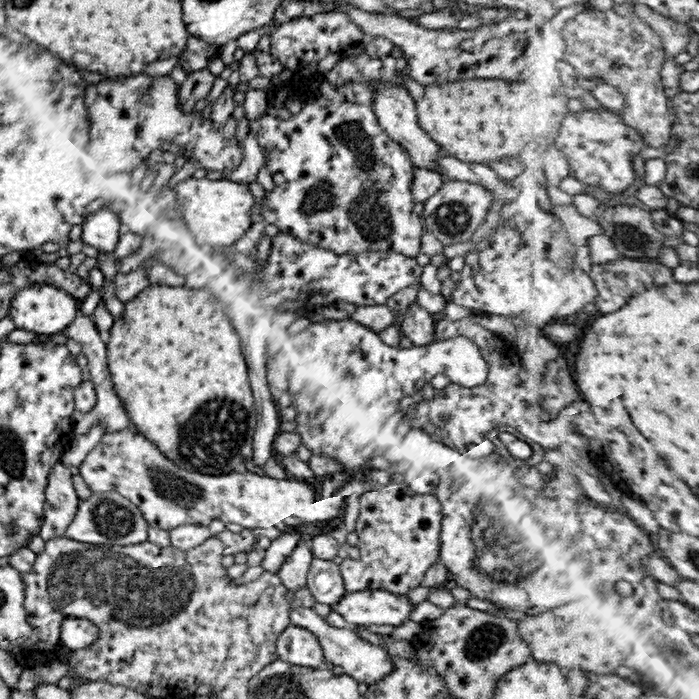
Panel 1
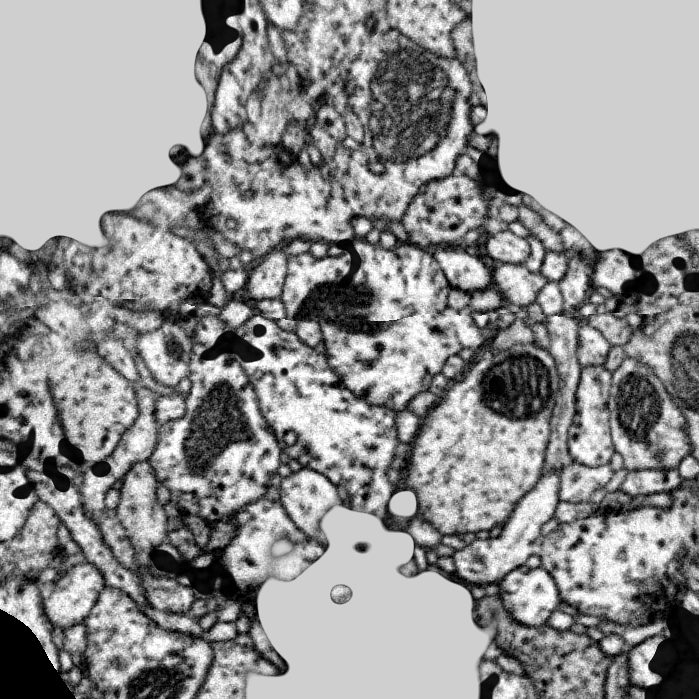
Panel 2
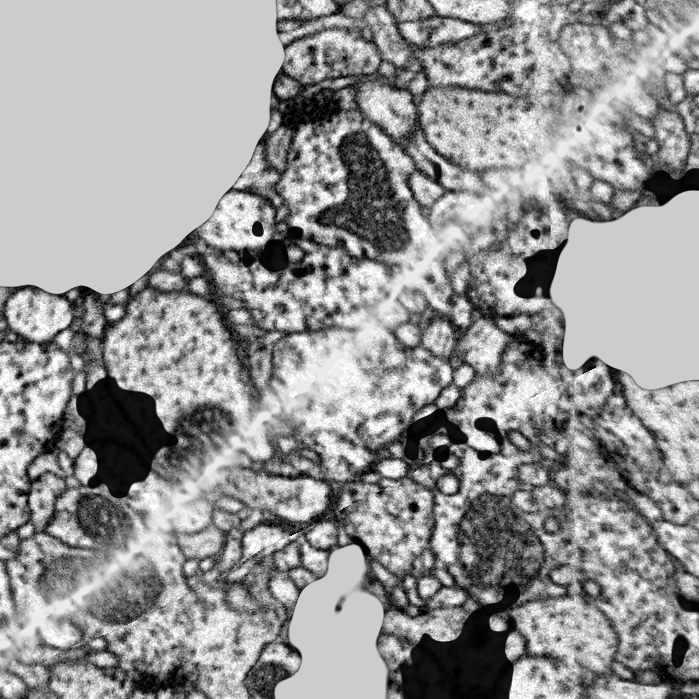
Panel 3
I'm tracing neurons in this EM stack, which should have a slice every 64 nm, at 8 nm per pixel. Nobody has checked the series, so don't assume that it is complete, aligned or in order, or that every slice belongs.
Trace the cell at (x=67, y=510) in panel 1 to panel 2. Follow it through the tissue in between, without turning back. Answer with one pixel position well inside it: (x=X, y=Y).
(x=640, y=482)

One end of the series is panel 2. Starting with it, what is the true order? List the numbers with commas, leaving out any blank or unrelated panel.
2, 3, 1

